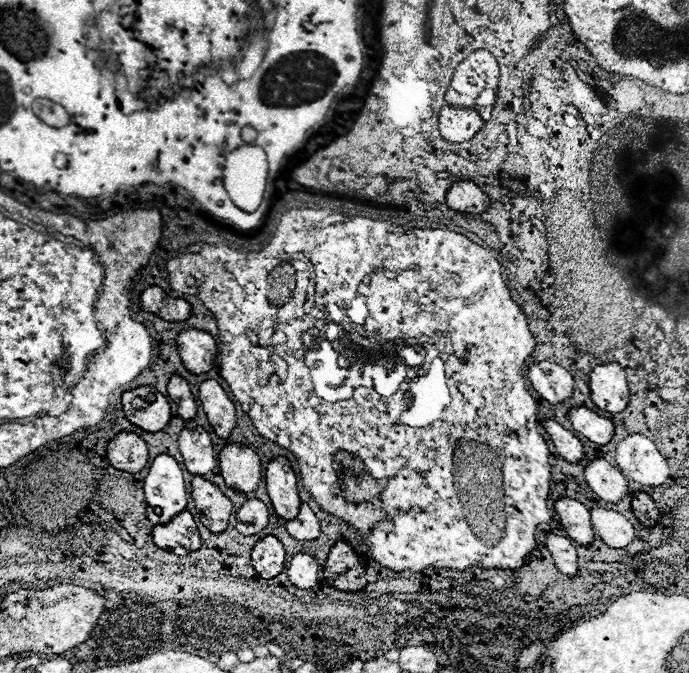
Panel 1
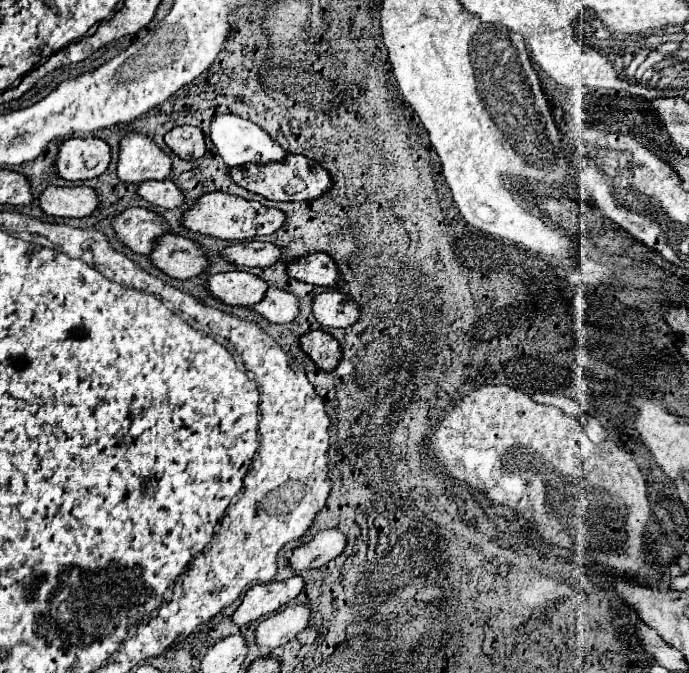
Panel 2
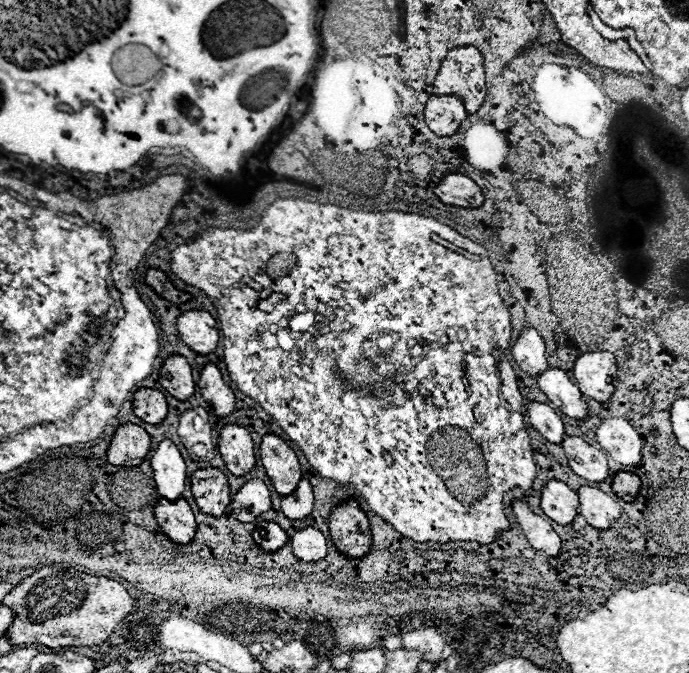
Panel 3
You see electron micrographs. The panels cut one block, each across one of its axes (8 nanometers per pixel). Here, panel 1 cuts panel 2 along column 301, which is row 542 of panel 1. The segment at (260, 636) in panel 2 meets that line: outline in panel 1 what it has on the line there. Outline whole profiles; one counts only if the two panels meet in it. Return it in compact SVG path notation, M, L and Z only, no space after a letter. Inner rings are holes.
M592 508L590 516L592 516L592 526L594 526L596 534L610 548L616 548L616 550L618 548L626 548L634 540L634 536L636 536L632 524L616 510Z

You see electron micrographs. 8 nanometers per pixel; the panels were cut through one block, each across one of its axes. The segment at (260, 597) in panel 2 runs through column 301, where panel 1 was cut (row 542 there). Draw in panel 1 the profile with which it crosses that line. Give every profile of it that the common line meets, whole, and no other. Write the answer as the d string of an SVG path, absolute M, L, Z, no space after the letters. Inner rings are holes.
M562 498L554 504L554 510L560 518L560 524L564 532L578 542L580 546L590 546L594 540L594 530L592 530L592 520L590 520L590 510L572 498Z

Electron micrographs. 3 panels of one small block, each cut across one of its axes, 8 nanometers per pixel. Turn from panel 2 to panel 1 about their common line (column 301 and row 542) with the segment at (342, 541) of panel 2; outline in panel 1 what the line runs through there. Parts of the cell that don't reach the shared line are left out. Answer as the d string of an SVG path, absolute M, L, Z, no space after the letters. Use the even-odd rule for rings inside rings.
M548 532L546 534L546 548L550 550L554 564L562 574L566 574L566 576L578 574L578 554L576 554L576 548L572 546L570 538Z

